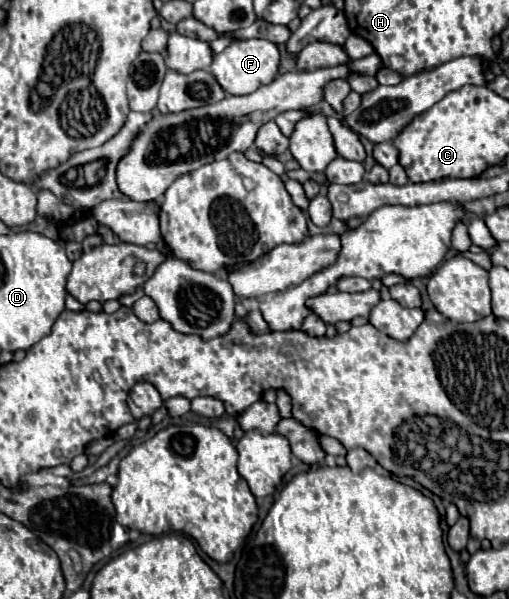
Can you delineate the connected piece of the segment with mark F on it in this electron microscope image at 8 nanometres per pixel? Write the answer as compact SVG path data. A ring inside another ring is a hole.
M240 39L228 45L222 53L214 55L210 73L216 77L220 87L230 93L230 95L248 95L254 93L260 85L270 83L280 65L280 51L274 43L264 41L264 39Z

